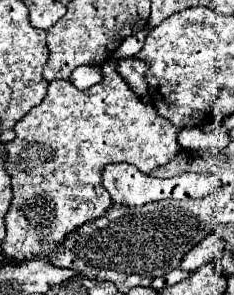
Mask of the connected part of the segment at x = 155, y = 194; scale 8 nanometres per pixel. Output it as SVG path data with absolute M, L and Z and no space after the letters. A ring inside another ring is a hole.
M118 163L118 165L110 165L104 169L102 185L110 193L114 203L126 205L126 207L138 207L138 205L146 205L146 203L154 203L154 201L162 201L162 199L200 199L200 197L206 197L210 191L214 191L218 187L218 179L210 173L184 173L184 175L170 177L170 179L156 179L152 175L140 173L134 165Z

